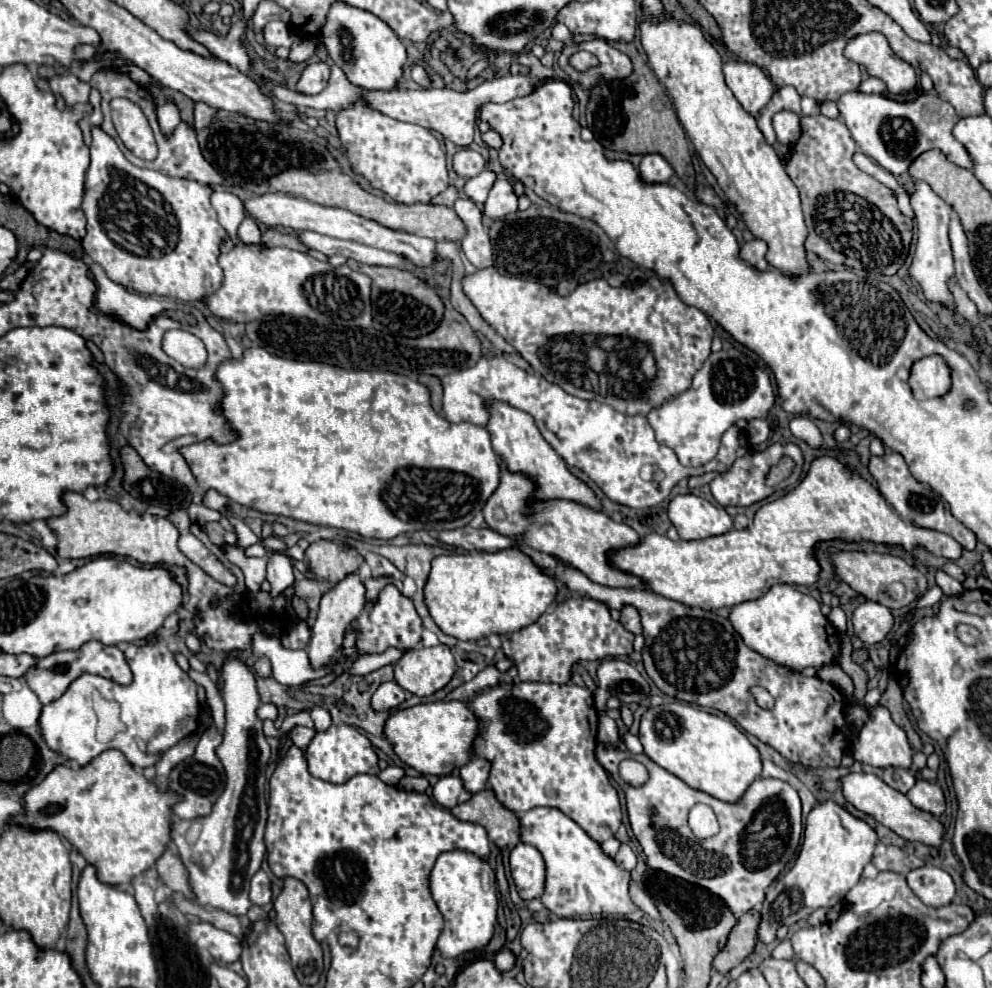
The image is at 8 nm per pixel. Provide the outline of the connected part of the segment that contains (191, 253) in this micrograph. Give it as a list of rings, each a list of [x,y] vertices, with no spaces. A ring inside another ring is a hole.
[[[92,127],[90,167],[81,205],[88,221],[88,233],[82,239],[82,247],[92,261],[104,267],[110,279],[122,283],[126,289],[148,295],[174,297],[180,301],[204,301],[212,297],[222,283],[218,255],[220,243],[226,239],[226,231],[220,227],[216,211],[210,205],[210,193],[212,189],[198,181],[174,179],[160,171],[132,165],[120,153],[116,141],[102,131],[102,127]]]

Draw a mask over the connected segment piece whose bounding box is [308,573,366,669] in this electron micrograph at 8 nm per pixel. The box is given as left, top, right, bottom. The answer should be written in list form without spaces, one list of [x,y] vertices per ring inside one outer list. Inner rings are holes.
[[[358,573],[354,575],[348,575],[346,579],[342,579],[334,589],[330,589],[322,601],[320,601],[320,611],[318,611],[318,617],[316,617],[316,623],[312,627],[312,639],[310,639],[310,645],[308,645],[308,659],[310,659],[310,665],[314,669],[320,669],[320,667],[326,667],[330,663],[330,659],[334,655],[338,655],[340,647],[342,647],[342,639],[344,639],[344,633],[348,629],[348,625],[360,615],[362,607],[364,607],[364,585],[358,577]]]

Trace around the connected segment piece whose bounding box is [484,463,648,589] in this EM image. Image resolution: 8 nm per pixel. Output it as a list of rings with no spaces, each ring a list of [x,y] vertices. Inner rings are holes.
[[[502,463],[502,477],[500,485],[494,491],[494,495],[488,499],[484,507],[484,517],[490,529],[518,539],[520,543],[526,543],[528,547],[548,553],[570,567],[582,571],[590,581],[598,585],[608,587],[626,587],[626,589],[648,589],[646,581],[642,577],[636,577],[632,573],[620,571],[610,563],[608,551],[618,551],[624,547],[634,547],[640,543],[640,535],[626,523],[612,521],[606,513],[590,511],[588,507],[582,507],[580,503],[570,501],[550,501],[550,503],[534,503],[528,507],[528,497],[534,491],[534,481],[528,479],[522,473],[510,473]],[[494,509],[504,509],[506,519],[496,519]]]

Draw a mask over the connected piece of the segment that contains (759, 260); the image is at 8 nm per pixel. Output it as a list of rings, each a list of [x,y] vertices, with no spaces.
[[[752,239],[750,243],[744,243],[740,249],[740,257],[756,269],[768,269],[764,253],[766,253],[766,243],[760,239]]]

